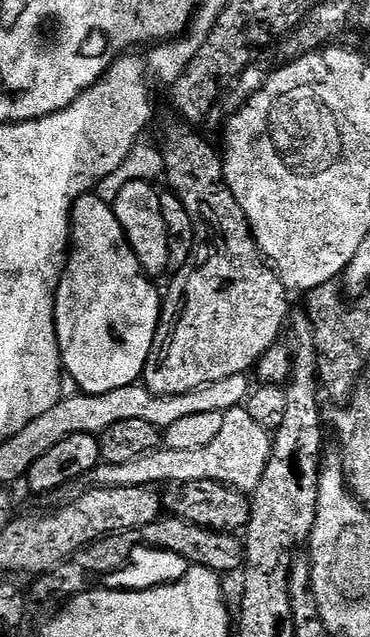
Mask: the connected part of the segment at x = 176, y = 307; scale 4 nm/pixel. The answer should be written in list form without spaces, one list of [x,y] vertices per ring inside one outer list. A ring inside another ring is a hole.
[[[199,130],[180,131],[168,139],[168,149],[163,152],[164,172],[167,186],[175,191],[189,211],[196,228],[196,242],[189,262],[175,272],[168,295],[163,296],[160,324],[154,337],[148,364],[144,366],[143,386],[155,395],[177,395],[190,393],[198,385],[210,385],[210,381],[222,381],[222,377],[234,377],[251,372],[271,347],[277,346],[280,330],[289,322],[290,292],[279,275],[266,262],[252,235],[242,205],[230,193],[224,183],[224,161],[216,151],[199,135]]]

